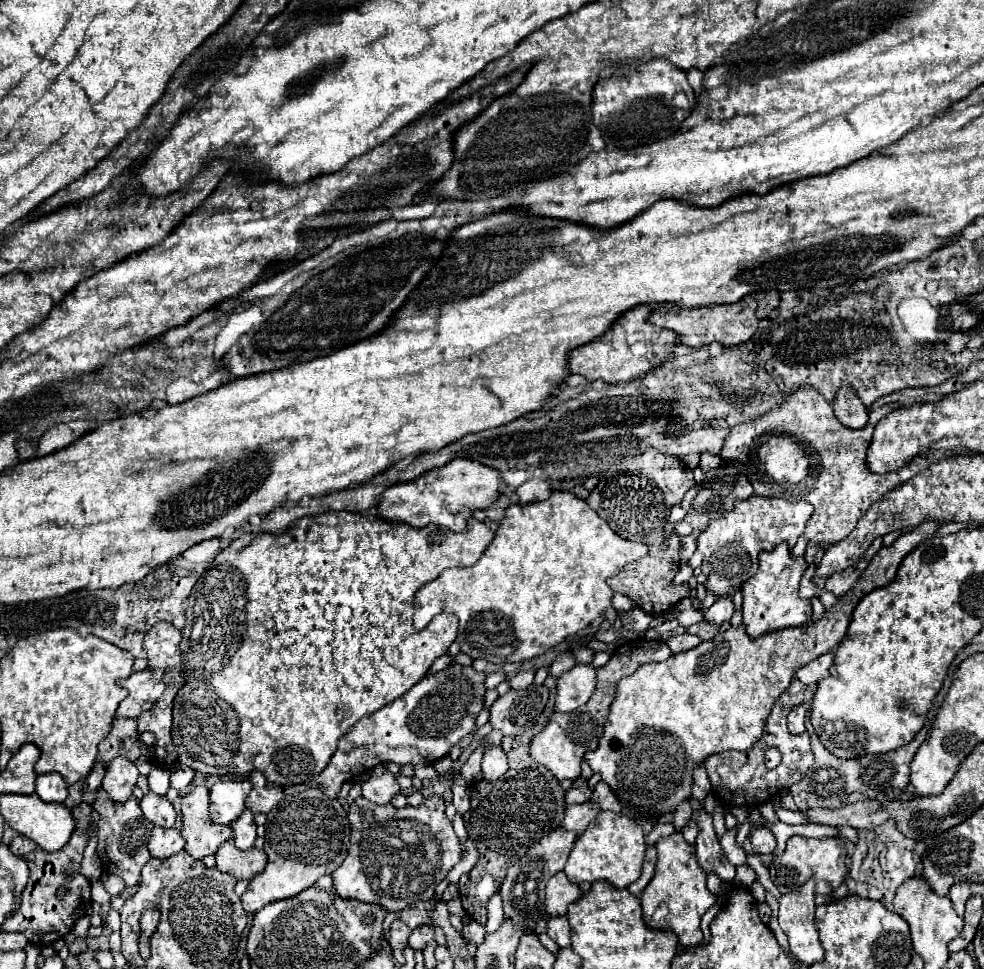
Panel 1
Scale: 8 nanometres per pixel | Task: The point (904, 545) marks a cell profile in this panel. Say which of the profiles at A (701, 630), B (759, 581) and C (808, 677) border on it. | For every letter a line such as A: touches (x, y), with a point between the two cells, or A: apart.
A: touches (712, 637)
B: touches (771, 631)
C: touches (811, 660)

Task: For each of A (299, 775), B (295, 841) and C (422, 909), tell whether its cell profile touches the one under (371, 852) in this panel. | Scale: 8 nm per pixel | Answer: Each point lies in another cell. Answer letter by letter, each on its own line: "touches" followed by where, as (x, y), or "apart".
A: apart
B: touches (348, 844)
C: touches (415, 904)

